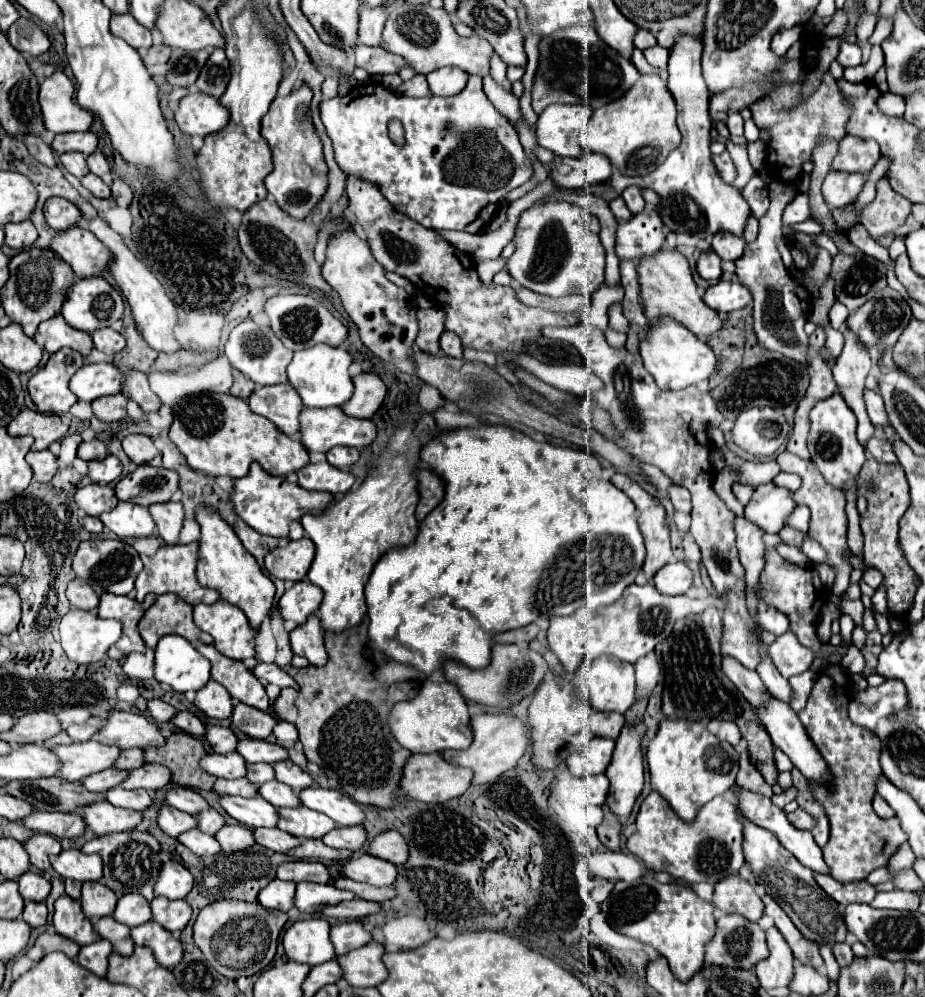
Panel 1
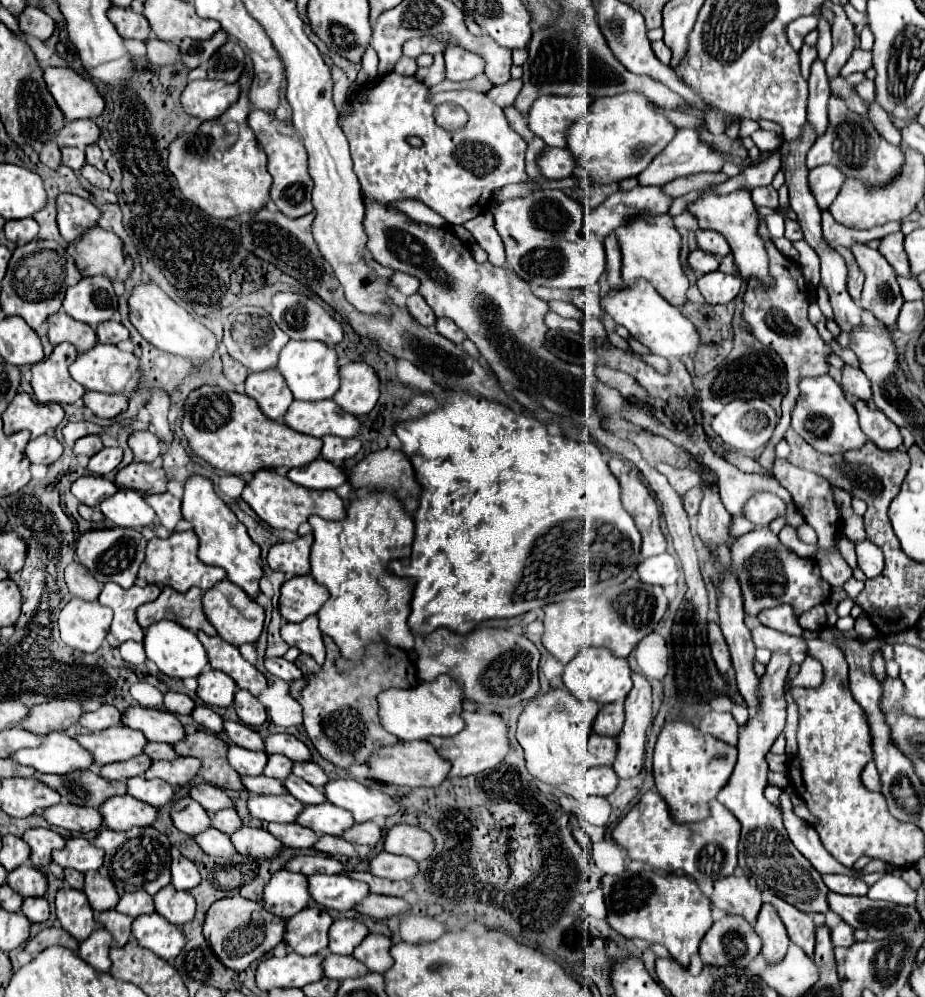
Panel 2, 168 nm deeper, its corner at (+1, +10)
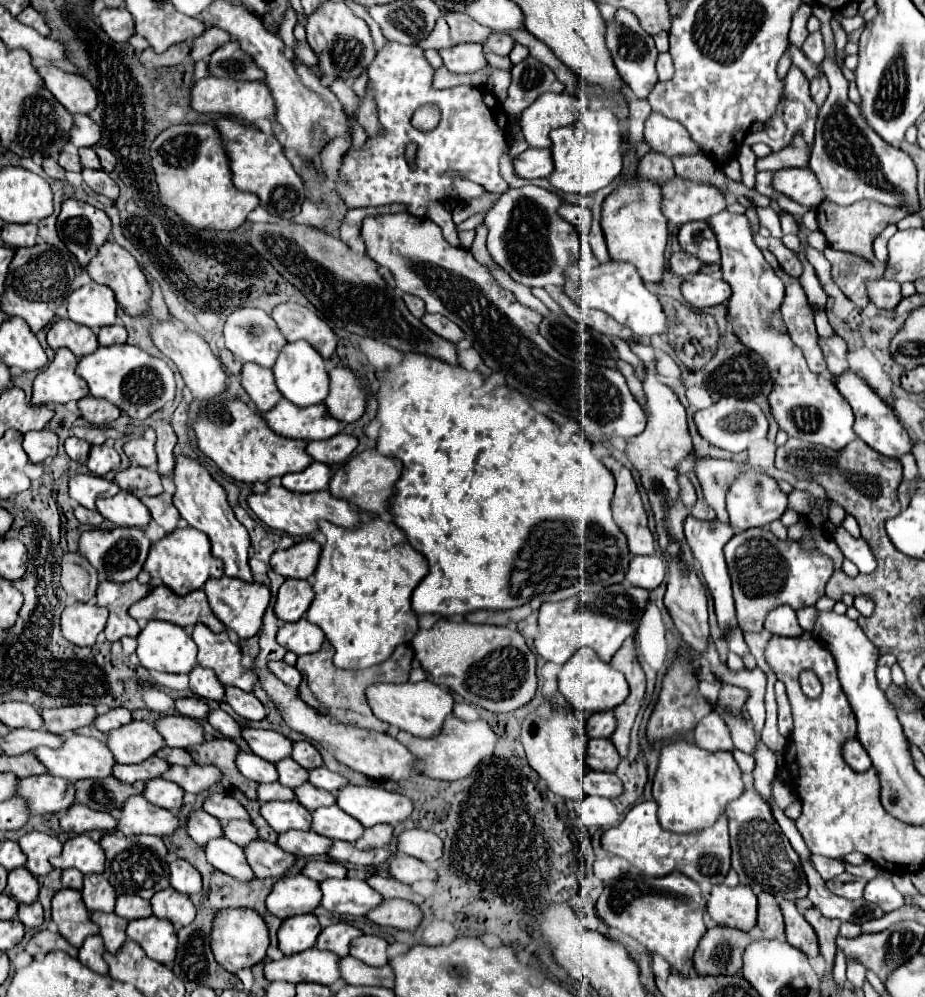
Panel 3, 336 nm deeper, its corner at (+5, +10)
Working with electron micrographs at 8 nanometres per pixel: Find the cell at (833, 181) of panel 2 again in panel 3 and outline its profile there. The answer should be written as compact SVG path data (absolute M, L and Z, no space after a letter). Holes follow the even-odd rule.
M785 168L773 172L773 190L789 196L797 204L803 206L819 206L823 200L823 190L811 170L801 168Z

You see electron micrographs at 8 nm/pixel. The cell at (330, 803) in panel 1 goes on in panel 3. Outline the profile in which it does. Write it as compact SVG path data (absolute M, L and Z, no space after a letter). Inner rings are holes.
M349 784L339 790L337 804L341 810L357 818L365 828L381 822L397 826L413 812L413 802L407 796L373 786Z

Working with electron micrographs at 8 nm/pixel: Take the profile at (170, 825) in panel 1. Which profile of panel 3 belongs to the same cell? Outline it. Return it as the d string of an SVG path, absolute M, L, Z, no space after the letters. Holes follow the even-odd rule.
M195 810L195 812L191 812L189 822L187 822L187 834L199 846L207 846L209 840L223 836L223 826L217 818L207 814L205 810Z

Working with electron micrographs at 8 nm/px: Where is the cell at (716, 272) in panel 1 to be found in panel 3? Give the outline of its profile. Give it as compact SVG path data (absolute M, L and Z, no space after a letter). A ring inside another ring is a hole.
M673 252L671 258L669 258L669 266L671 266L671 272L673 272L673 274L677 274L677 276L687 276L687 274L699 272L701 262L699 262L695 256L691 256L691 254Z

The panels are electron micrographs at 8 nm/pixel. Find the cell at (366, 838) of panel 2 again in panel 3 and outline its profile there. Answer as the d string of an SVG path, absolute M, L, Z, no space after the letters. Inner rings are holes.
M377 824L373 828L367 828L365 834L355 842L359 850L373 850L373 848L385 848L389 846L393 838L393 826L389 824Z

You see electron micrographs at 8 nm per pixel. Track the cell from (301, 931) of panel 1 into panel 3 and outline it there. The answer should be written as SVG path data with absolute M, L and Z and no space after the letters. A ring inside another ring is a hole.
M315 914L291 916L291 918L283 920L279 926L279 932L277 932L279 950L285 956L309 950L315 946L319 932L321 932L321 926L319 926Z

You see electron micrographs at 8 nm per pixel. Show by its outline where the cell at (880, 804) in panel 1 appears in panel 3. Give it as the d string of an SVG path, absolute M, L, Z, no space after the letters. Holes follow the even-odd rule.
M851 738L849 742L845 742L843 758L855 772L865 772L871 768L871 758L865 752L865 748L861 746L861 742L857 742L857 738Z

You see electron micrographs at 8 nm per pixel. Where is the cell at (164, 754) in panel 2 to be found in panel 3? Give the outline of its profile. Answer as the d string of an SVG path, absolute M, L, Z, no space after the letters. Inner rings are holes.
M163 748L157 752L159 758L167 760L169 764L177 764L177 766L191 766L193 764L193 758L187 754L187 750L181 750L181 748Z

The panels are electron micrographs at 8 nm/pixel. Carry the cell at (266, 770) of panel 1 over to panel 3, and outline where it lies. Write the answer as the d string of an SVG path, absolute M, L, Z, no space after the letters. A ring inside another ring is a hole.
M293 758L277 762L277 772L279 772L279 782L289 788L297 788L309 780L309 772L301 768Z

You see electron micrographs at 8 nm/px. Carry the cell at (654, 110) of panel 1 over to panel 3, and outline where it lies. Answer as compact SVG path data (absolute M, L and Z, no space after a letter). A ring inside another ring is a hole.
M583 110L577 122L551 130L549 138L555 168L547 180L553 188L561 192L593 194L609 186L621 174L621 130L611 110Z

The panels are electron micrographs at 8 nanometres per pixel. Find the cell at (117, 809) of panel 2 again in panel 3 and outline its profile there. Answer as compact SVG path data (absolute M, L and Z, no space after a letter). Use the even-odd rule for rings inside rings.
M133 796L125 802L123 814L119 818L117 832L125 836L153 834L153 836L171 836L179 828L179 818L165 808L157 808L147 802L143 796Z

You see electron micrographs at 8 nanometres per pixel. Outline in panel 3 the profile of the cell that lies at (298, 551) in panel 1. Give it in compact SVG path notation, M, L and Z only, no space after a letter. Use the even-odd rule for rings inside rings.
M303 540L271 556L271 568L283 578L309 578L319 562L321 546L315 540Z

